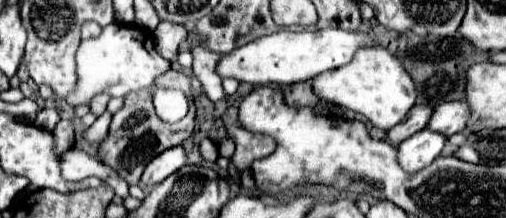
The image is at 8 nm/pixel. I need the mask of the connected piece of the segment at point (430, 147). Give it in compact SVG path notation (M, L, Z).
M421 129L419 133L411 135L397 147L397 157L403 169L407 171L419 171L433 163L435 157L441 155L441 149L445 145L447 137L439 131Z

